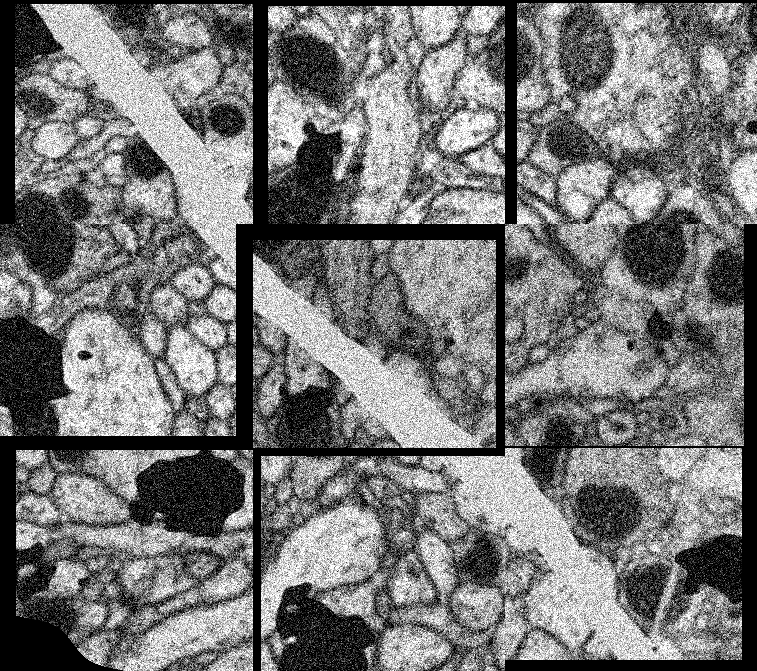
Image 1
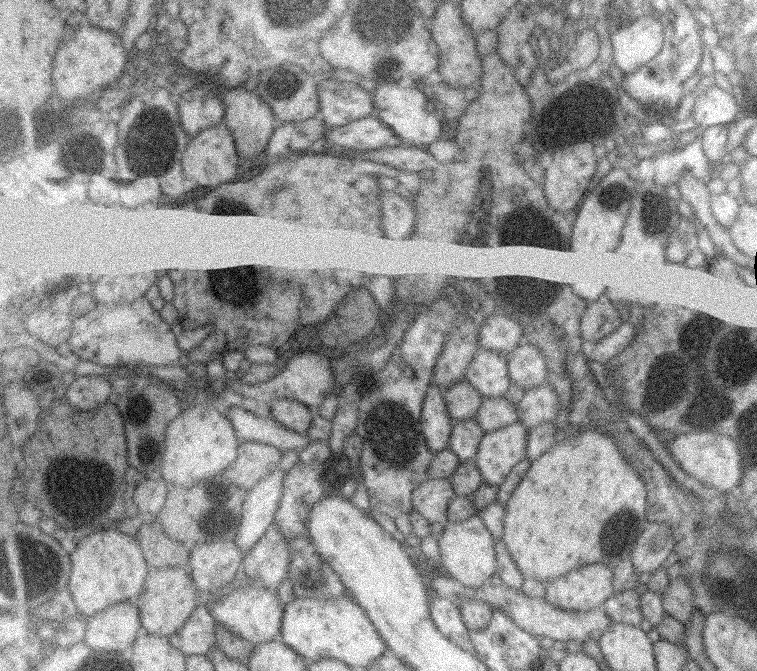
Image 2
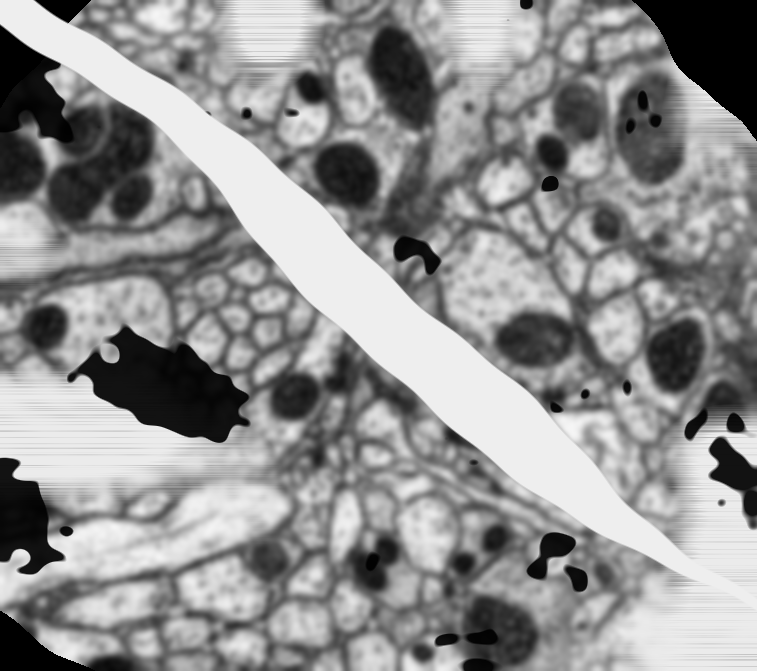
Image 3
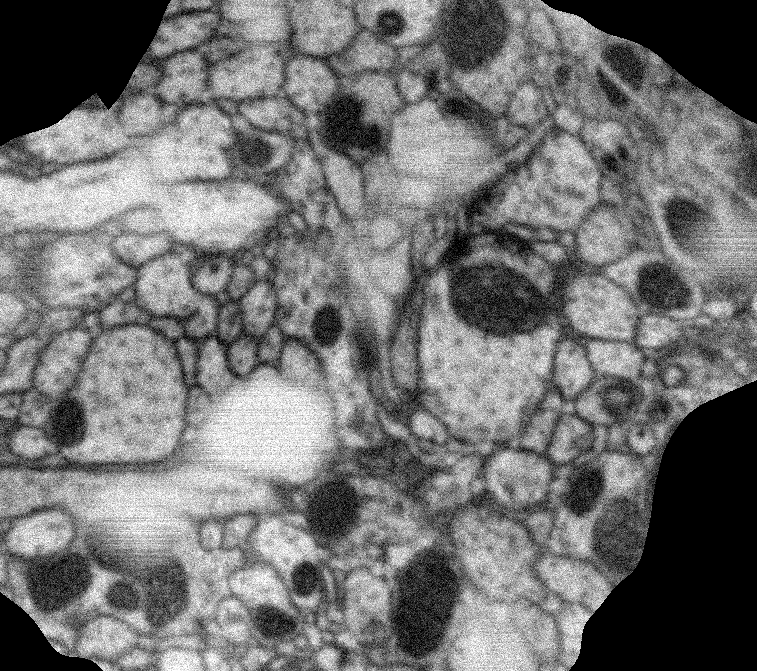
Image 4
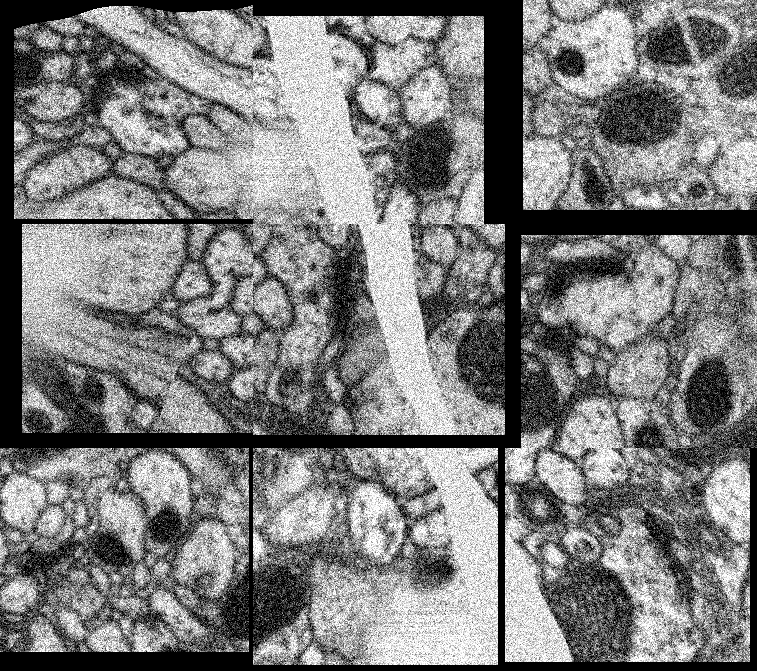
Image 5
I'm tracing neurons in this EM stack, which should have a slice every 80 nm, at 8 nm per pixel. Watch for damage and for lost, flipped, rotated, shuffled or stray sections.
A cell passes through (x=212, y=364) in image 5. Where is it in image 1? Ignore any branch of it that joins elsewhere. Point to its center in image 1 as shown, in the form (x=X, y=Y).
(x=192, y=283)

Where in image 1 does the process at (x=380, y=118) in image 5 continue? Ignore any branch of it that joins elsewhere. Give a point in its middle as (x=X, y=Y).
(x=410, y=585)

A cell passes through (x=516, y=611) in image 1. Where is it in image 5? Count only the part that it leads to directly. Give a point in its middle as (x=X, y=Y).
(x=475, y=43)

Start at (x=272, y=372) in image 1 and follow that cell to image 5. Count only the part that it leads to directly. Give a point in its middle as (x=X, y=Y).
(x=273, y=304)

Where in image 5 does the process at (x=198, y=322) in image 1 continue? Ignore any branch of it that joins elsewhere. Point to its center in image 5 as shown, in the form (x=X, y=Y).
(x=221, y=324)

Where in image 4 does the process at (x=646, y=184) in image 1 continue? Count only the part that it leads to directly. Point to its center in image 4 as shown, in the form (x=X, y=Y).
(x=658, y=331)

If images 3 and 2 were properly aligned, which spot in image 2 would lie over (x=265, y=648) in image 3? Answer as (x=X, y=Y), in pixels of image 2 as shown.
(x=260, y=654)

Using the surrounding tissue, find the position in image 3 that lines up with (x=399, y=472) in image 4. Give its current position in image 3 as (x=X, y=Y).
(x=407, y=209)

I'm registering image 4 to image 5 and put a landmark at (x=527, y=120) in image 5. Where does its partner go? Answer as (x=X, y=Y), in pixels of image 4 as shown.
(x=388, y=97)

